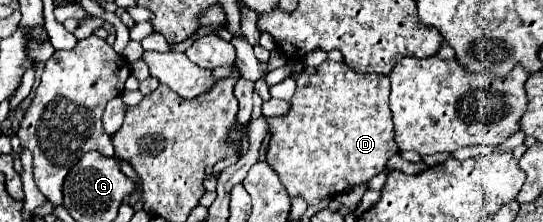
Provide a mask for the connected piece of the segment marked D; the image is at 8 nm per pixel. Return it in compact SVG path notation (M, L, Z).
M324 61L314 75L300 73L296 77L296 93L292 97L292 111L286 117L268 119L270 123L270 149L266 155L268 165L278 173L290 197L302 195L308 205L318 205L326 197L332 199L344 189L368 183L378 175L386 161L398 153L394 141L392 111L388 107L390 79L376 73L356 73L346 63Z

